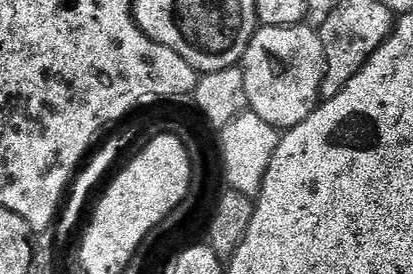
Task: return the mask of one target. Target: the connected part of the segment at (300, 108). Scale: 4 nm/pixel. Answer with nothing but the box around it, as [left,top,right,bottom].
[241,23,326,130]

